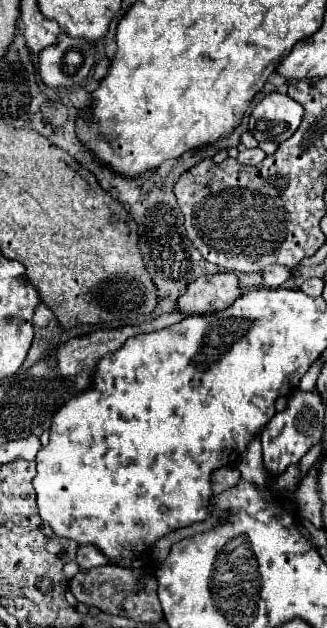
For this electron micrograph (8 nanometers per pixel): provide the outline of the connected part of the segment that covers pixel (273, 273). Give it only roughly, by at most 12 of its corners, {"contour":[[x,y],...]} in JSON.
{"contour":[[286,266],[264,268],[264,284],[270,288],[284,284],[292,272]]}

